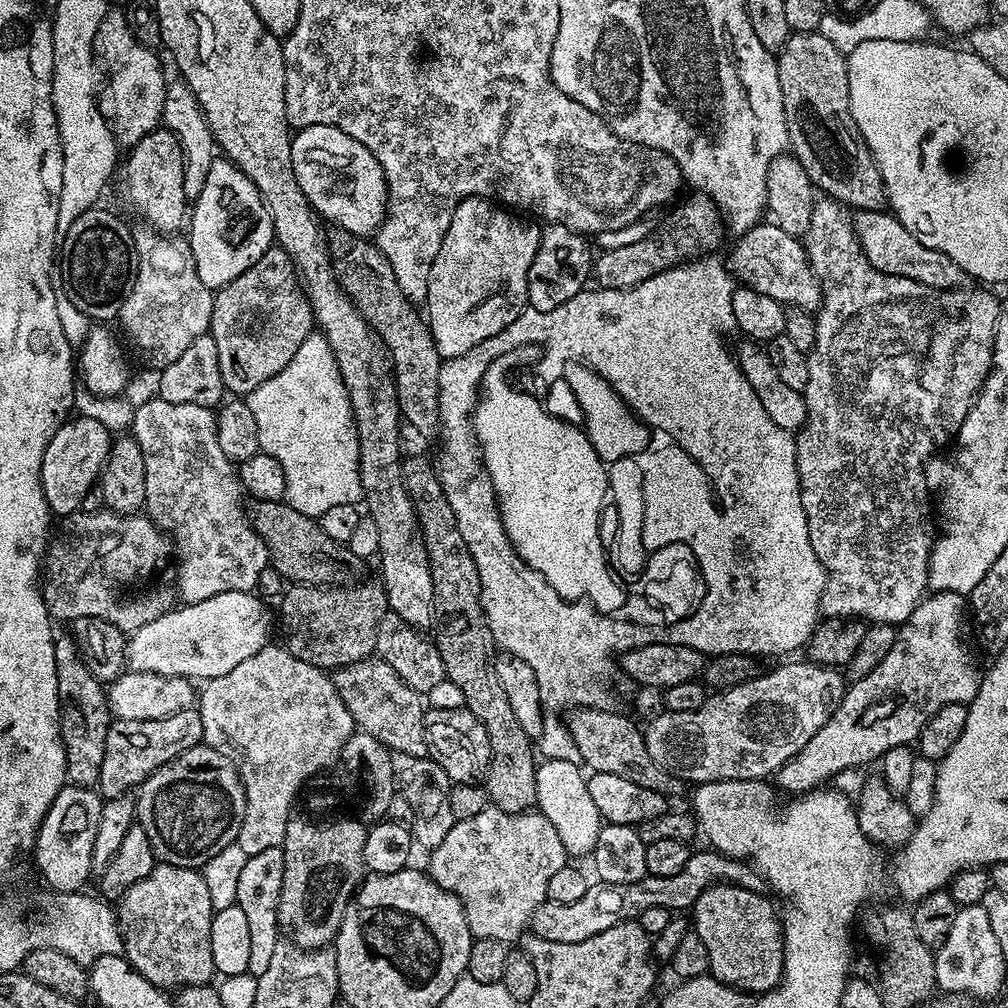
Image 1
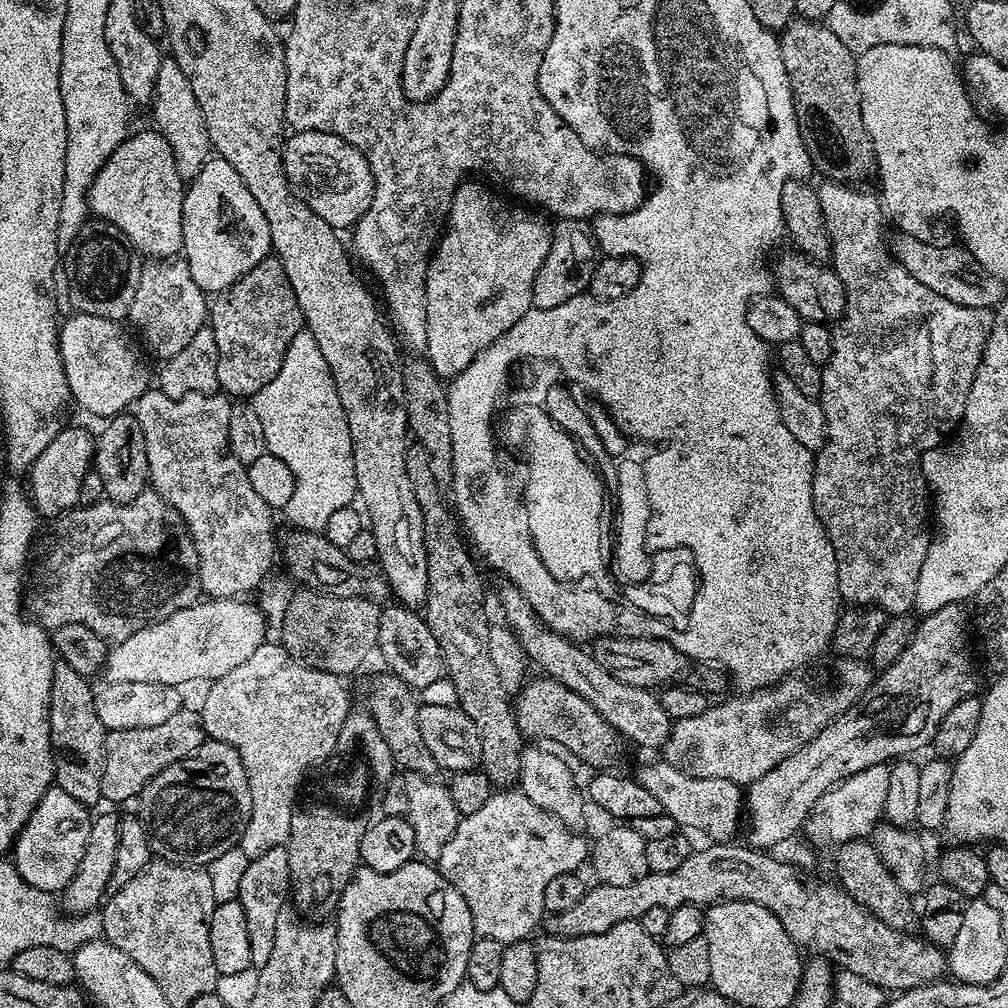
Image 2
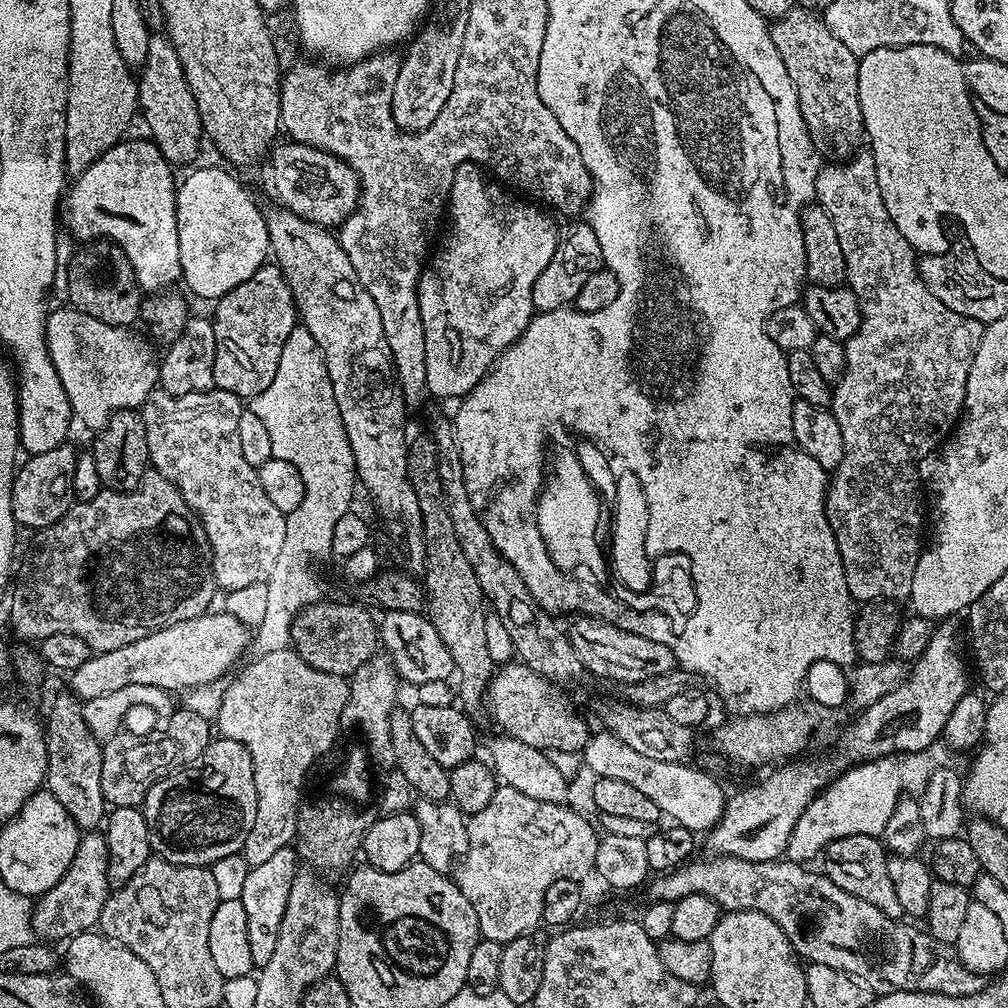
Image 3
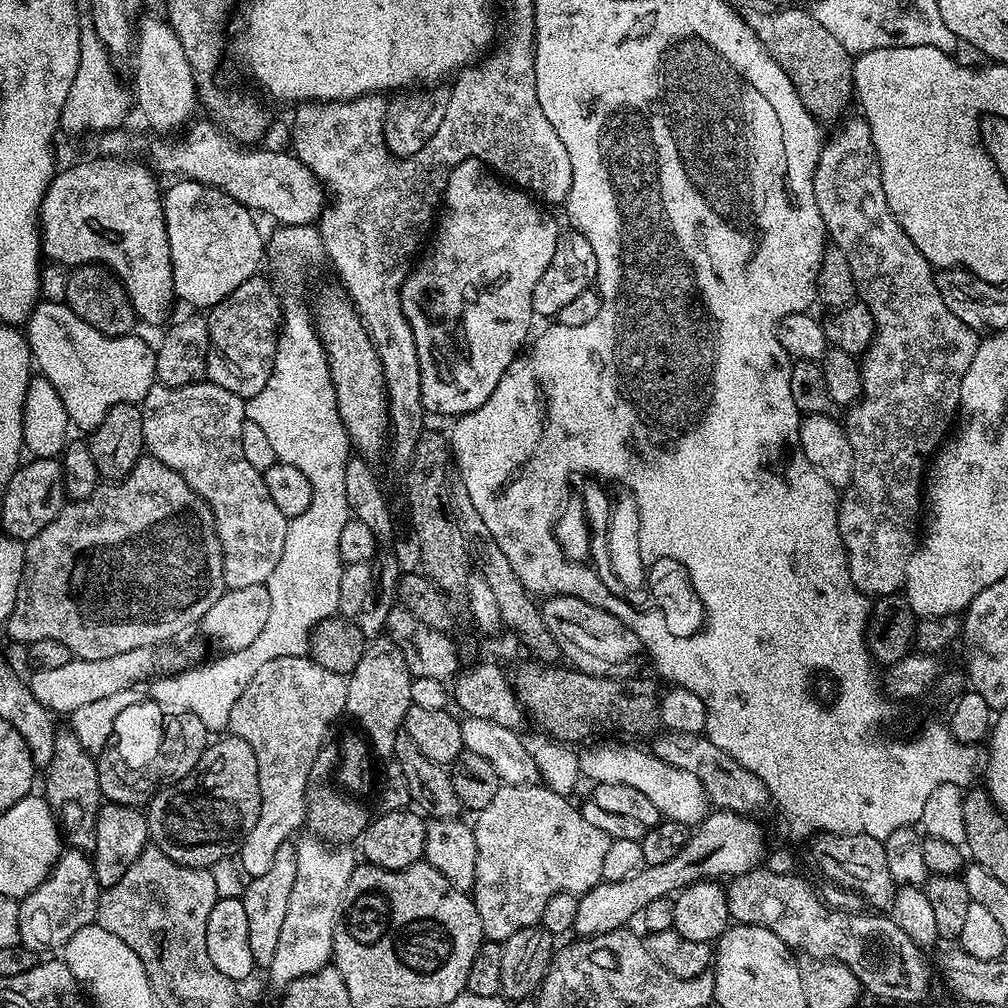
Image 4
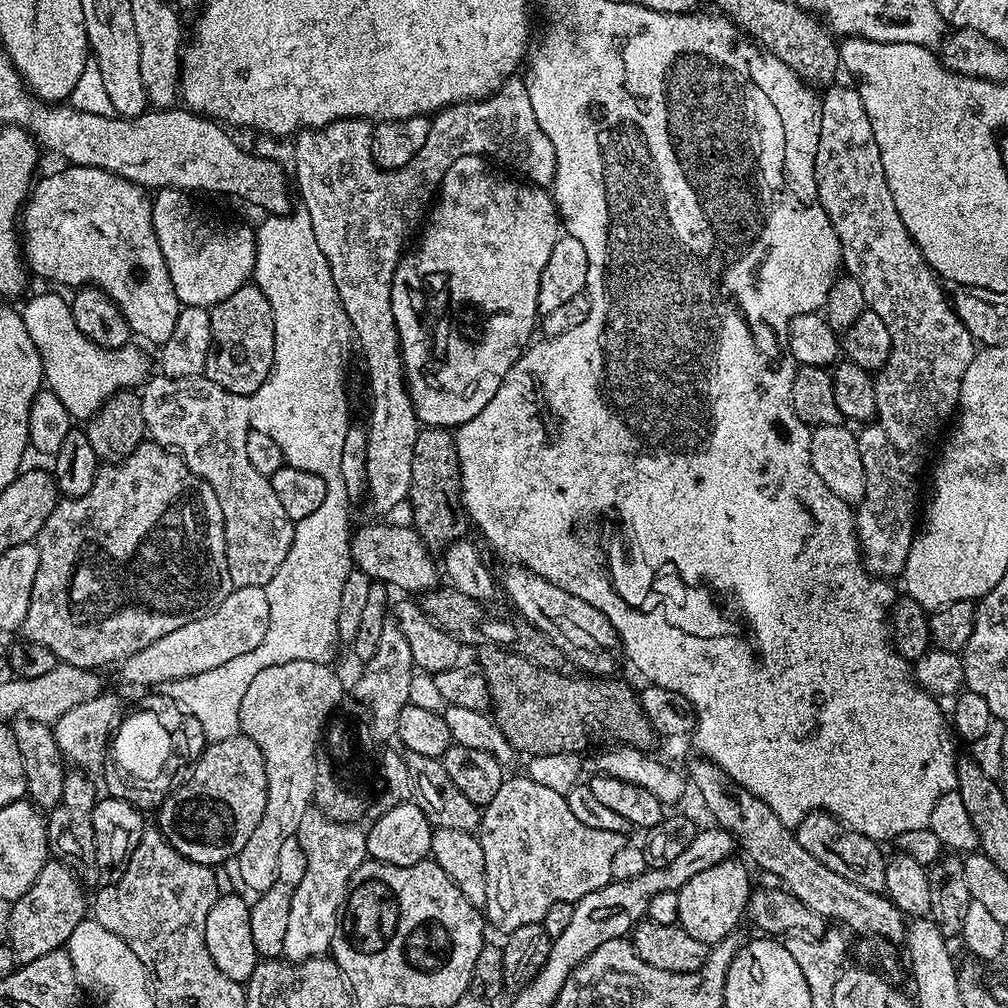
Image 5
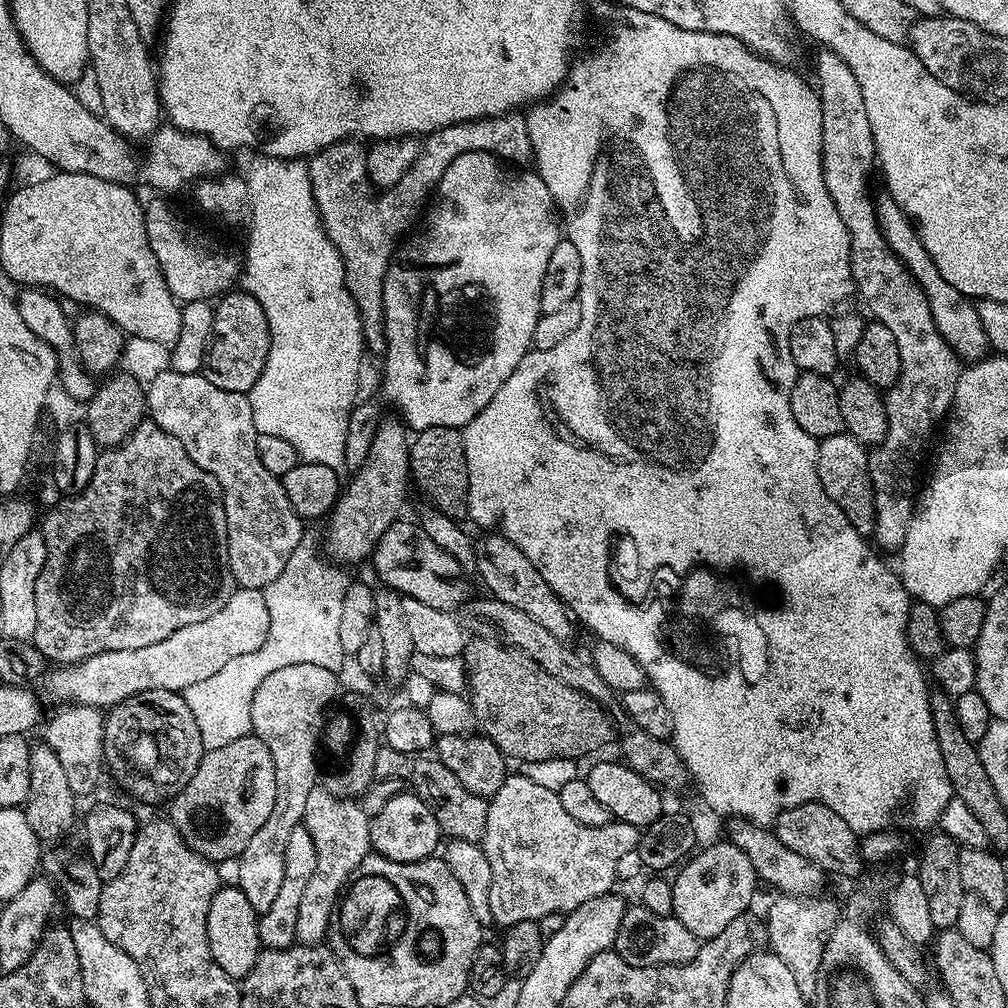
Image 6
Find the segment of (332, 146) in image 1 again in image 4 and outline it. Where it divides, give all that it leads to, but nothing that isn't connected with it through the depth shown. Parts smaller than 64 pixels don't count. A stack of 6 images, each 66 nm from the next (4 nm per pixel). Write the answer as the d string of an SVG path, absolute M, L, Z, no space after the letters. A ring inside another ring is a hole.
M200 119L189 123L180 134L184 136L177 135L176 141L172 141L172 138L156 138L156 141L149 146L148 152L152 155L150 164L157 173L173 172L173 177L176 178L197 180L203 184L209 184L211 188L222 188L237 202L246 205L253 213L265 212L266 215L273 216L277 220L275 223L280 226L312 224L319 221L320 213L326 207L326 189L322 181L297 156L288 150L275 152L272 148L266 149L265 152L252 152L256 150L249 150L233 142L211 120Z

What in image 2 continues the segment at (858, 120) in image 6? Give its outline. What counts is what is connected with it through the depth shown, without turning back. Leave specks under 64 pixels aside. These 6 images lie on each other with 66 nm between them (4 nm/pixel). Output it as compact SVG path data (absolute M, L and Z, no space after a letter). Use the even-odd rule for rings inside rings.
M824 182L819 185L818 191L820 194L820 205L822 206L822 214L824 215L824 225L828 231L828 237L832 243L832 259L830 267L835 272L836 277L842 282L844 287L844 297L846 298L846 306L844 307L844 315L840 317L838 323L831 329L832 333L832 357L828 363L823 365L820 373L820 394L818 402L822 406L824 416L828 420L828 439L824 441L823 448L819 449L814 456L814 471L812 473L812 497L814 498L815 516L822 522L824 532L828 535L829 542L832 543L832 548L836 552L836 565L838 566L838 586L840 587L840 599L848 606L871 606L874 608L881 608L886 614L892 616L902 616L913 611L916 603L916 591L918 590L918 574L922 574L922 562L926 562L926 550L928 549L928 541L930 539L930 500L926 495L926 485L924 477L920 475L920 455L931 448L941 447L945 443L948 431L955 429L960 421L964 418L964 407L966 406L966 398L970 394L970 386L976 377L976 371L980 365L980 359L984 353L984 347L988 341L988 335L992 329L993 313L986 308L967 308L966 306L958 306L954 302L950 302L950 298L942 298L942 294L934 294L934 290L930 290L930 286L922 286L922 282L918 282L918 278L914 278L906 271L899 262L897 262L890 251L889 245L886 243L886 236L884 240L884 224L886 225L886 216L882 211L882 204L875 195L872 196L868 192L859 192L856 186L849 186L847 184L837 184L835 182Z

